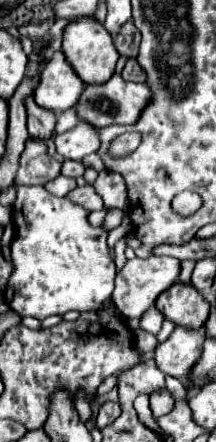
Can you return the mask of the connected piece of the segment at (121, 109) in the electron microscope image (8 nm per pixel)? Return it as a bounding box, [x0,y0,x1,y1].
[77,74,149,126]

